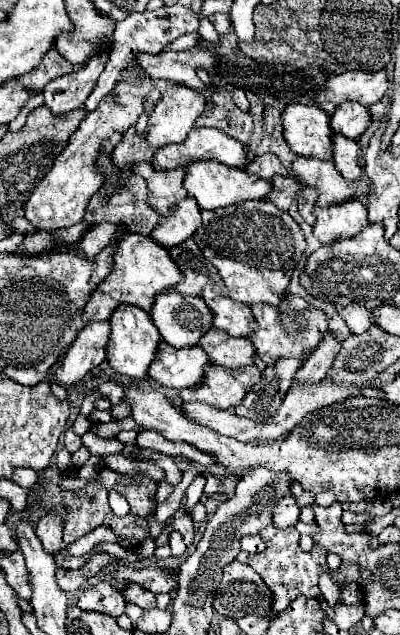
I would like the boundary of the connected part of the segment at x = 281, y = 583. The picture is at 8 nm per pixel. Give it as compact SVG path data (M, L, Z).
M272 524L272 526L260 530L260 536L262 536L262 540L266 542L266 550L260 552L260 554L254 554L248 564L250 564L250 566L262 576L262 580L268 584L268 588L270 588L272 594L274 594L274 604L272 604L272 606L280 606L280 610L284 610L298 594L304 594L304 596L308 596L308 598L318 598L318 596L320 596L318 576L320 576L322 572L330 572L332 578L334 578L334 582L336 582L338 586L344 586L344 584L350 582L350 580L356 582L358 576L360 576L360 572L358 572L356 566L344 564L344 562L342 562L342 566L340 566L338 570L332 572L332 570L328 568L328 564L326 564L326 552L324 552L322 548L316 548L316 546L314 546L308 554L302 554L302 550L300 550L300 546L298 546L298 530L296 530L294 526L288 526L288 528L280 530L280 528L274 528L274 524Z

